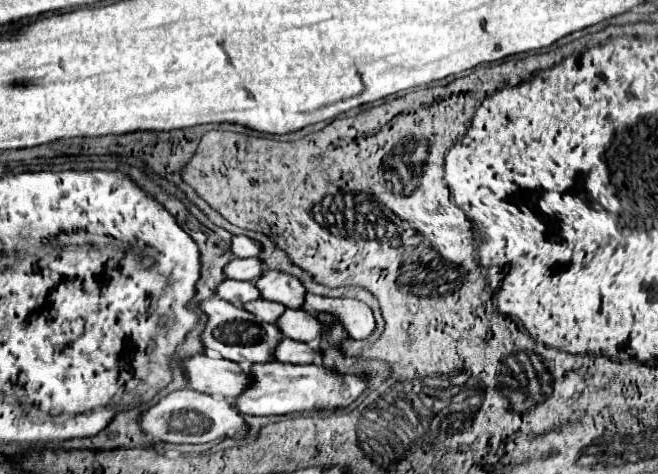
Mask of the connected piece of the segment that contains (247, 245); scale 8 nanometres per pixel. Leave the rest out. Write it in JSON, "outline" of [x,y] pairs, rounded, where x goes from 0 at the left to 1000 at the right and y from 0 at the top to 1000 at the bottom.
{"outline":[[[353,498],[350,506],[350,536],[356,536],[356,544],[383,544],[395,536],[395,515],[374,502],[374,498]]]}

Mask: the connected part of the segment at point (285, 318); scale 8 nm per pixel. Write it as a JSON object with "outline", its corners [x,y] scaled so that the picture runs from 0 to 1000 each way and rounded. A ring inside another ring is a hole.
{"outline":[[[435,650],[419,684],[429,692],[429,705],[435,713],[444,713],[450,722],[474,722],[489,709],[489,684],[462,654]]]}

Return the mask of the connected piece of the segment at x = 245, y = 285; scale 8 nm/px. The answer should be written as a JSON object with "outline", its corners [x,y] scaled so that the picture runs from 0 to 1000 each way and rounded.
{"outline":[[[340,591],[328,603],[325,612],[328,624],[334,624],[337,633],[347,633],[356,646],[368,646],[380,633],[395,629],[392,608],[383,595],[362,595],[362,591]]]}

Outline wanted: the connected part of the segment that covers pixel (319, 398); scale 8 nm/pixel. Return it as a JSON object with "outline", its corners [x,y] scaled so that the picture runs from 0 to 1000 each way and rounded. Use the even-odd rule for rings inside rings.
{"outline":[[[410,759],[410,768],[383,768],[380,793],[386,793],[386,810],[380,810],[380,819],[374,819],[374,827],[368,827],[368,835],[362,835],[356,852],[362,852],[368,873],[383,878],[444,873],[474,861],[523,861],[538,848],[556,819],[556,797],[547,793],[520,793],[505,789],[492,772],[450,772],[422,759]]]}

